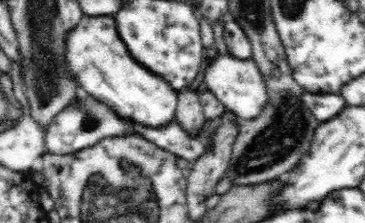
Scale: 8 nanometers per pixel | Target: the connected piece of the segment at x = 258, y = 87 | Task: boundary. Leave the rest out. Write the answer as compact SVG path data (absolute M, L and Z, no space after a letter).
M229 54L217 55L205 69L204 81L208 91L212 92L228 110L233 111L240 120L257 118L268 101L266 84L255 61L241 60Z

